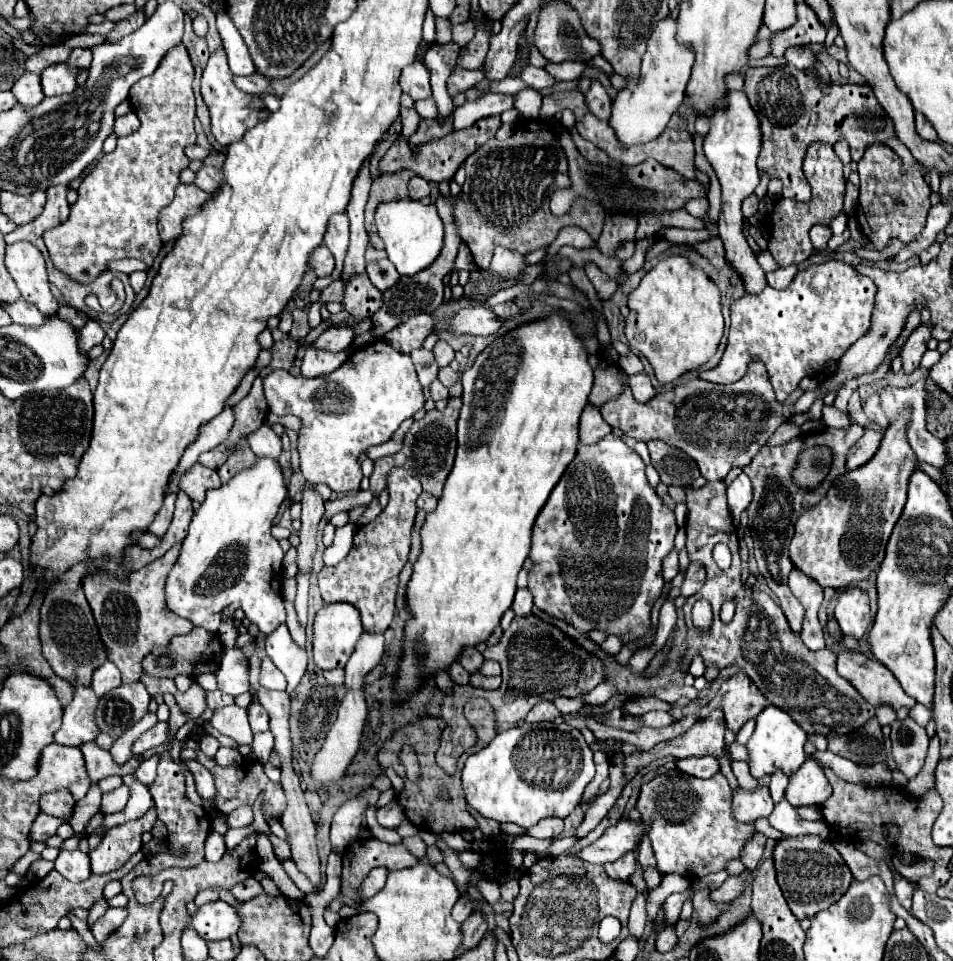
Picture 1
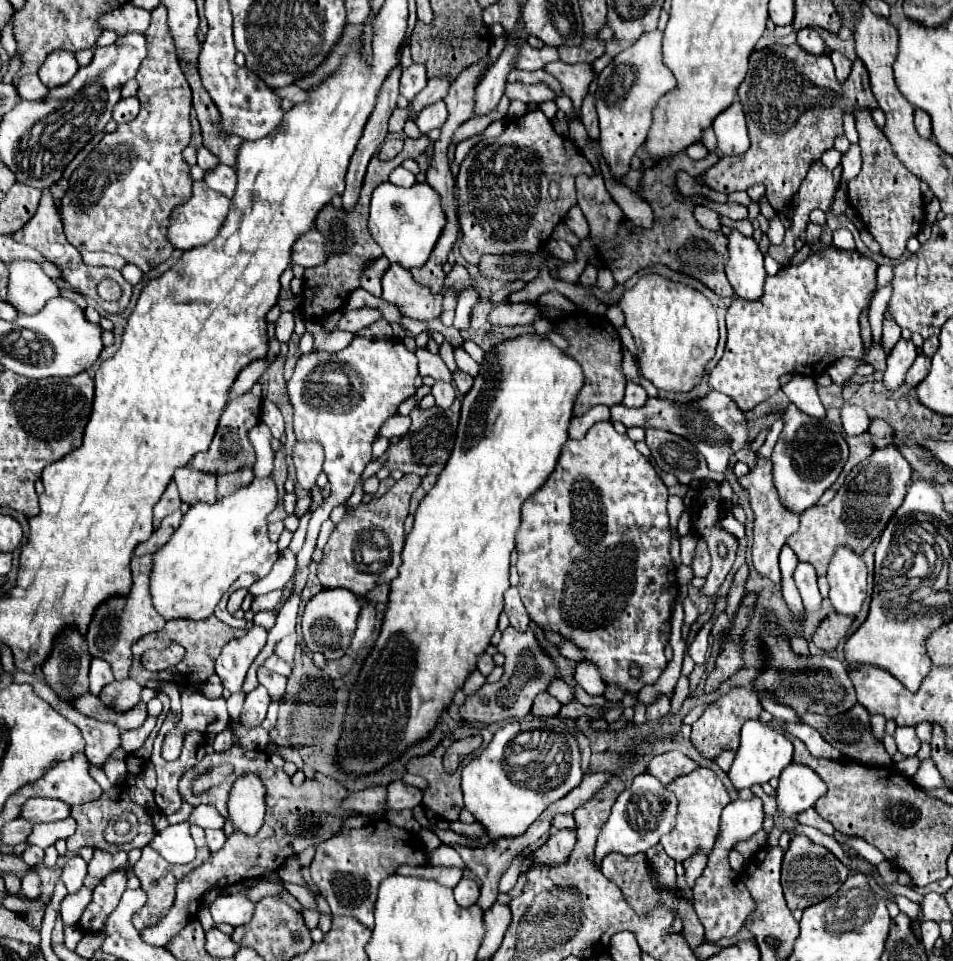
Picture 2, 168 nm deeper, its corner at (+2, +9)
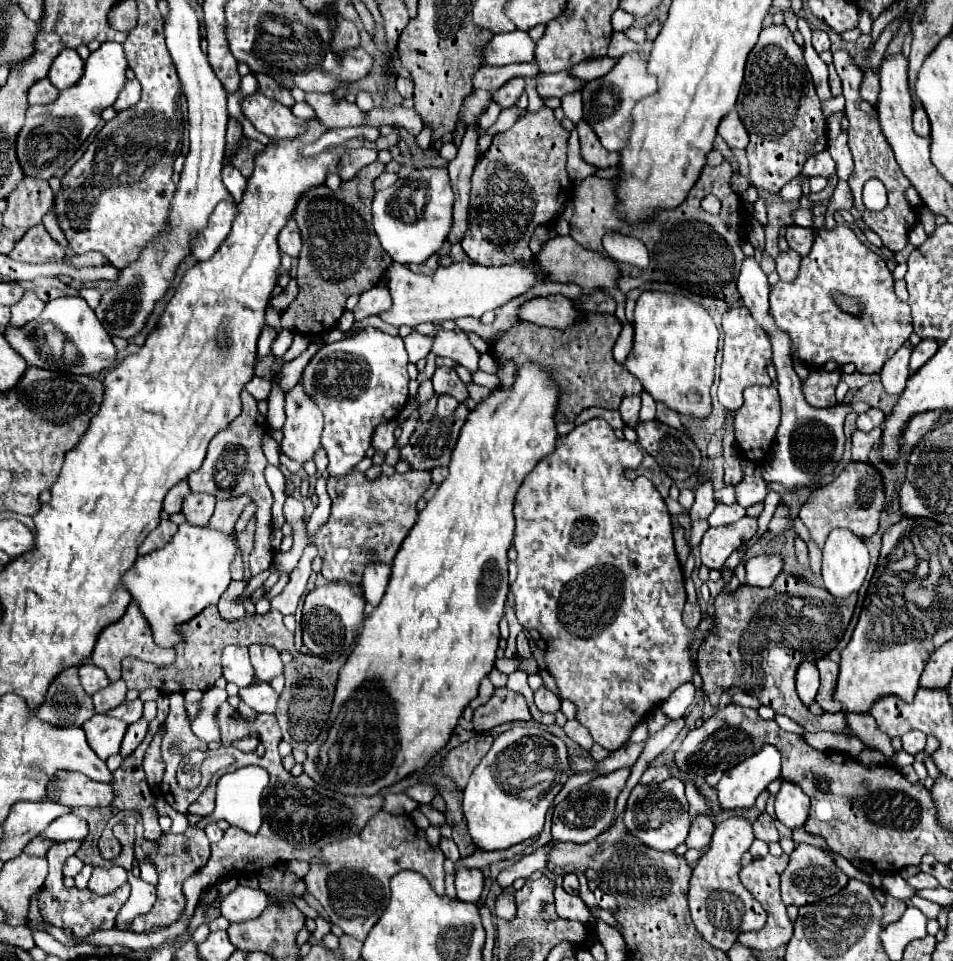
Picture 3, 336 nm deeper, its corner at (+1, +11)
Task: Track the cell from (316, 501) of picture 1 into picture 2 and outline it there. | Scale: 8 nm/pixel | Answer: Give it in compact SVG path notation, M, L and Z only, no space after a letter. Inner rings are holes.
M296 443L292 459L296 465L298 485L310 493L310 489L316 485L318 475L322 473L322 447L318 443Z

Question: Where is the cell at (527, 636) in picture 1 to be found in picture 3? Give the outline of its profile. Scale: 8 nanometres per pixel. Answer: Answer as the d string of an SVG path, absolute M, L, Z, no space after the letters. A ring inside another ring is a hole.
M505 687L495 689L489 703L475 709L473 715L473 727L477 733L487 733L493 727L511 721L531 721L531 713L525 699Z

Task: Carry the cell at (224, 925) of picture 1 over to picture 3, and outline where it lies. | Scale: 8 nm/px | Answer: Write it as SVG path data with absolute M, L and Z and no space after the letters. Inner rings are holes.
M237 885L237 889L221 903L221 915L231 923L249 921L259 917L267 905L267 895L261 889Z

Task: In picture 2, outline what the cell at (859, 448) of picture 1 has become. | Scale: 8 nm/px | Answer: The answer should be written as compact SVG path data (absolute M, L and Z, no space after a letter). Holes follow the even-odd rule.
M872 419L868 435L870 435L870 439L874 439L876 449L882 449L882 447L890 445L892 443L892 433L894 433L892 427L884 419Z

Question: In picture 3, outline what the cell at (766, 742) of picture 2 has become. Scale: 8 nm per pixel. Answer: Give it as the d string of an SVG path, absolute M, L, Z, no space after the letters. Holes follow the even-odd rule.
M765 745L757 755L731 767L715 785L721 809L751 809L767 785L779 779L781 755L775 747Z

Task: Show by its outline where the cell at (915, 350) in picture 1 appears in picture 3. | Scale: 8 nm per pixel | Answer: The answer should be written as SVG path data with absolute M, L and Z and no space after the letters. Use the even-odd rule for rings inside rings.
M901 347L883 367L881 371L881 383L885 387L887 393L891 395L899 395L905 389L905 383L911 375L909 371L909 357L911 351L907 347Z

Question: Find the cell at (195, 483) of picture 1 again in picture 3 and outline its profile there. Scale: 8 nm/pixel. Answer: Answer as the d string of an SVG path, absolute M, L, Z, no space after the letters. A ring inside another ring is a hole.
M191 493L183 501L181 513L191 525L207 525L215 509L215 497L205 495L205 493Z

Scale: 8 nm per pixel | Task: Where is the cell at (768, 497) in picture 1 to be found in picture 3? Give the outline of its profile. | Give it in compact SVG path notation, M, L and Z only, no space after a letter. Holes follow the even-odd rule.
M879 427L869 431L869 433L855 431L853 433L853 461L865 461L869 451L879 445L879 439L881 439L881 429Z

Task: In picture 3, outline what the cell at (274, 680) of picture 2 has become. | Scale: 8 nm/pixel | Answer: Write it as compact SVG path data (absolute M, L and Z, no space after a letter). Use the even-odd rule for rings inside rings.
M251 645L249 655L251 655L251 663L255 667L255 675L265 683L269 683L275 675L279 675L283 671L279 651L271 645Z

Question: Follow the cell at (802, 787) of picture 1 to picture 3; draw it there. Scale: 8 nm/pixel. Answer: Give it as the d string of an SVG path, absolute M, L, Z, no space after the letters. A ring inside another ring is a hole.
M783 781L775 799L775 815L789 829L801 827L809 815L809 797L797 785Z

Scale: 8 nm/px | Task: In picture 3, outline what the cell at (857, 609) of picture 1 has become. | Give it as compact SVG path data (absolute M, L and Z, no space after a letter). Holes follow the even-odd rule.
M833 529L823 545L823 583L833 597L849 597L857 593L865 581L869 567L869 551L855 533Z

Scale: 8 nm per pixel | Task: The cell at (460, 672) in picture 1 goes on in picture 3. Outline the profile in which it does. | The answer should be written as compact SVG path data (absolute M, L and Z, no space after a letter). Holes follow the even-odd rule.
M485 677L483 681L481 681L481 687L479 687L479 695L469 703L469 707L471 709L477 709L479 705L485 705L489 699L491 699L491 693L493 693L493 685L491 685L491 681Z

